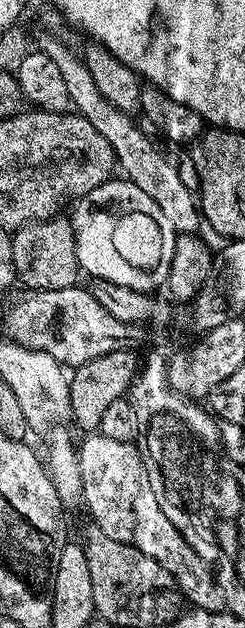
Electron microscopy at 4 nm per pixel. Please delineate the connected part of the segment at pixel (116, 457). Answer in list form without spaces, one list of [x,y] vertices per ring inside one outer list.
[[[91,432],[77,446],[79,471],[83,481],[83,501],[85,510],[91,513],[90,521],[105,532],[105,536],[113,536],[113,540],[121,540],[121,544],[129,544],[141,548],[145,556],[153,556],[157,564],[161,564],[173,575],[176,584],[181,588],[184,599],[196,610],[221,612],[227,609],[225,592],[221,592],[219,581],[215,579],[215,571],[191,545],[173,528],[169,516],[161,512],[161,504],[157,504],[157,496],[153,496],[153,484],[149,484],[149,476],[145,472],[143,457],[135,442],[109,440],[109,436]]]

